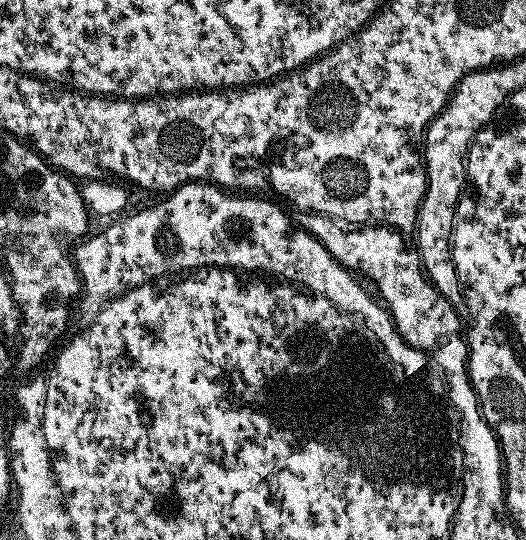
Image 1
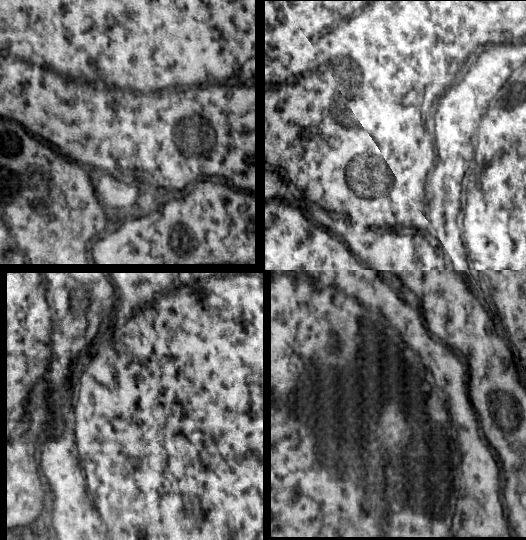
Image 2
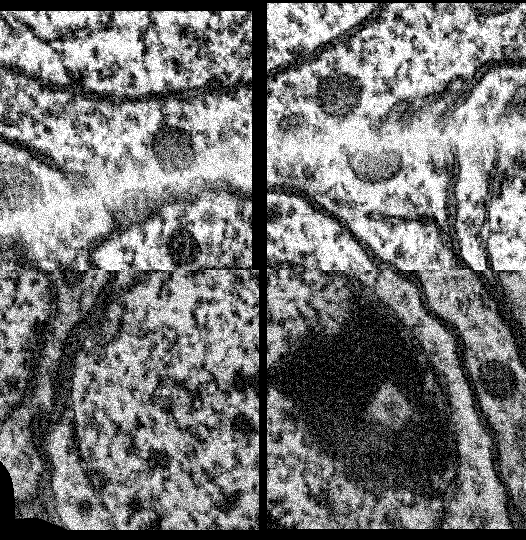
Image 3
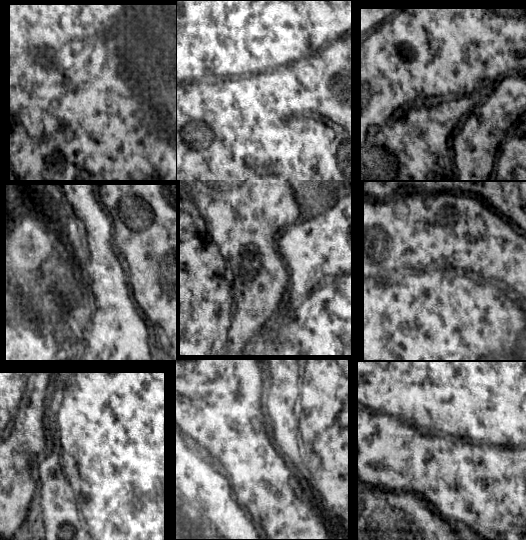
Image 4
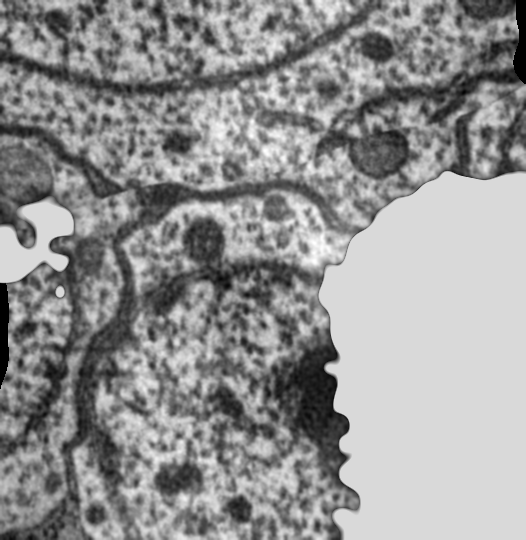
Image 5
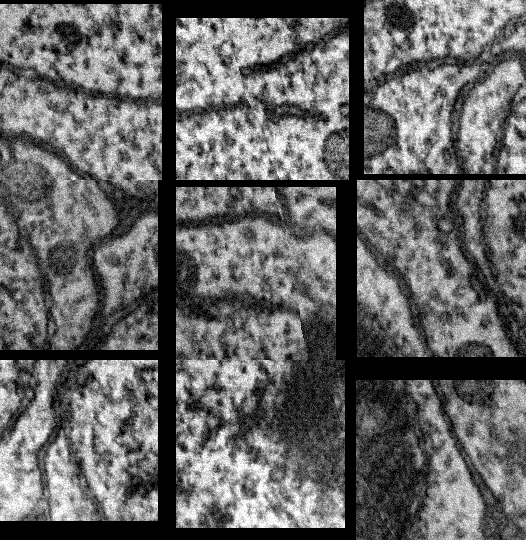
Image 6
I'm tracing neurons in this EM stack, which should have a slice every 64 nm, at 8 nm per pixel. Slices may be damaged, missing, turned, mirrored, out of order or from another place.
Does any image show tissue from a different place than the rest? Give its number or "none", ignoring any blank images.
none

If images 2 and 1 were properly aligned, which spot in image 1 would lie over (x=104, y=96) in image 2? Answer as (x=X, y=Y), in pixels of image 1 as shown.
(x=91, y=102)

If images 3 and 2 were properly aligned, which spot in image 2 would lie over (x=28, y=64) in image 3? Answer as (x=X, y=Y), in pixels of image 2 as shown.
(x=49, y=57)

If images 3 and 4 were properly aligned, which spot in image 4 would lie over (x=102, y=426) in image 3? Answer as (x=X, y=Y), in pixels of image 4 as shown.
(x=84, y=451)

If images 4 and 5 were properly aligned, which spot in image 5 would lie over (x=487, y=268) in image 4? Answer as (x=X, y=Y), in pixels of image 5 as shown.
(x=315, y=262)

